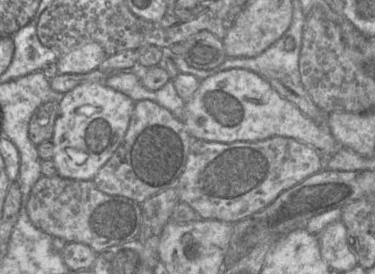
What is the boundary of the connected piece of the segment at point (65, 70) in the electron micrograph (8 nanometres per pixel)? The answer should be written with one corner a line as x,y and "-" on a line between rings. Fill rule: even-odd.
95,41
76,47
57,60
58,74
84,74
96,70
106,59
104,48

